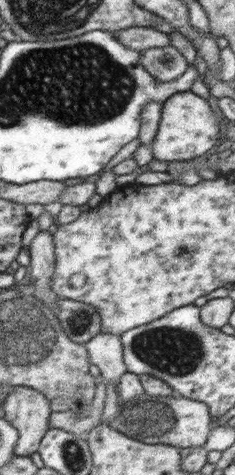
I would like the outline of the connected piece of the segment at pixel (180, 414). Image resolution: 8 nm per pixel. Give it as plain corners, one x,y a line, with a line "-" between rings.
143,393
139,395
139,397
126,402
121,400
120,405
123,408
123,416
122,418
115,416
110,426
115,429
115,431
120,430
123,435
129,436
131,439
141,440
143,443
169,444
178,448
188,447
189,449
193,449
204,446
207,438
209,438
209,432
213,429
211,427
211,418
213,415
205,403
195,401
185,396
152,396

